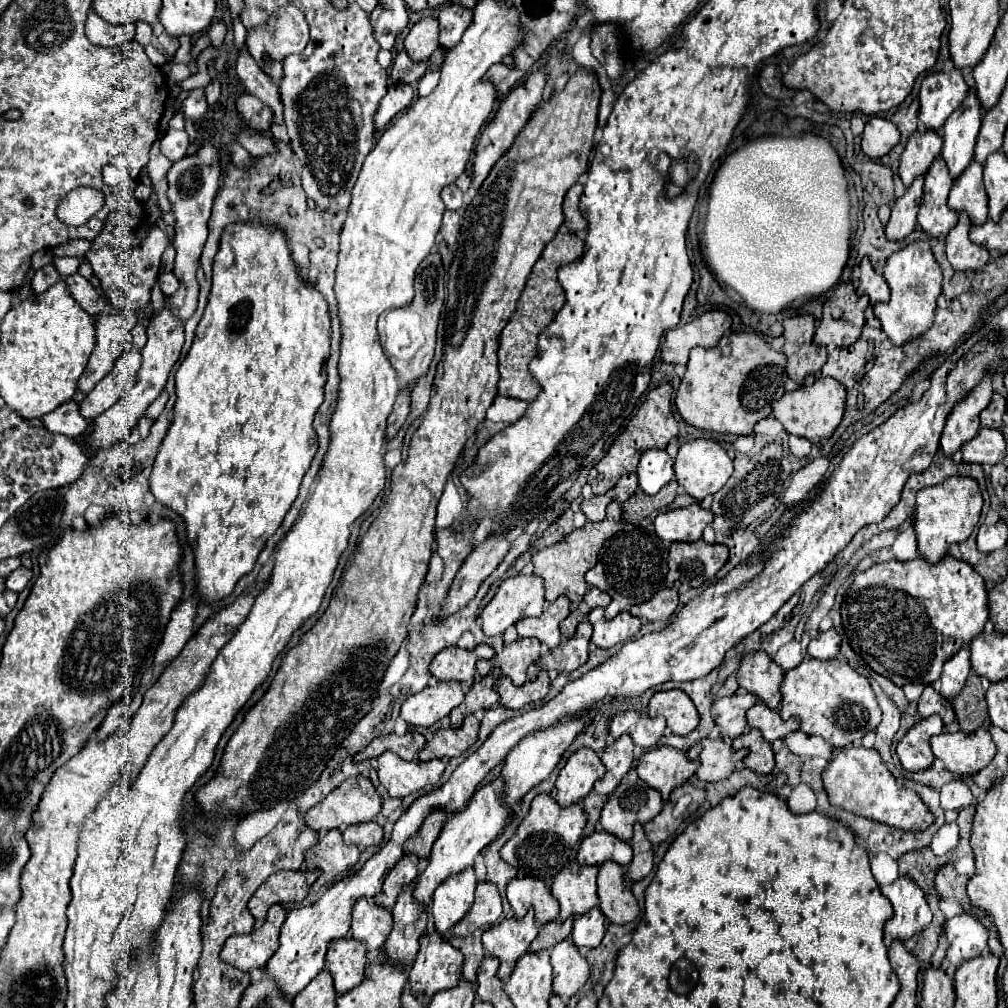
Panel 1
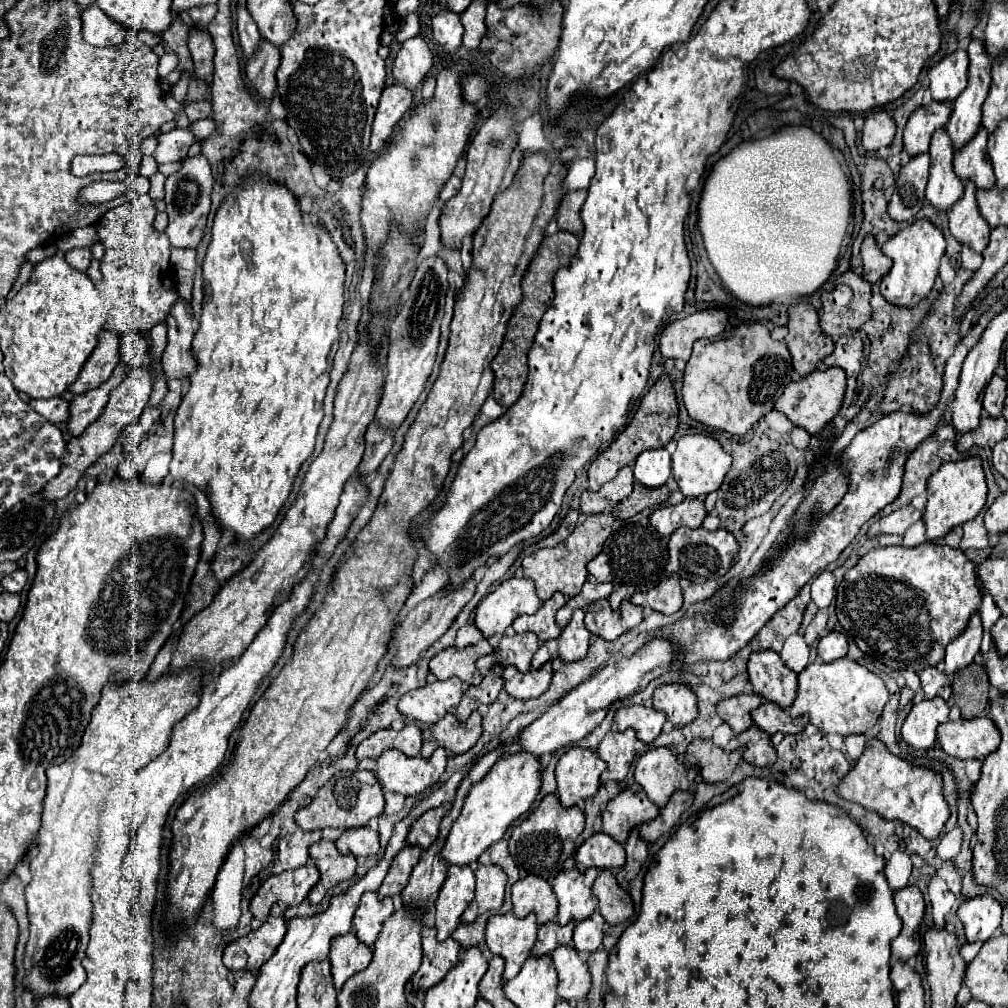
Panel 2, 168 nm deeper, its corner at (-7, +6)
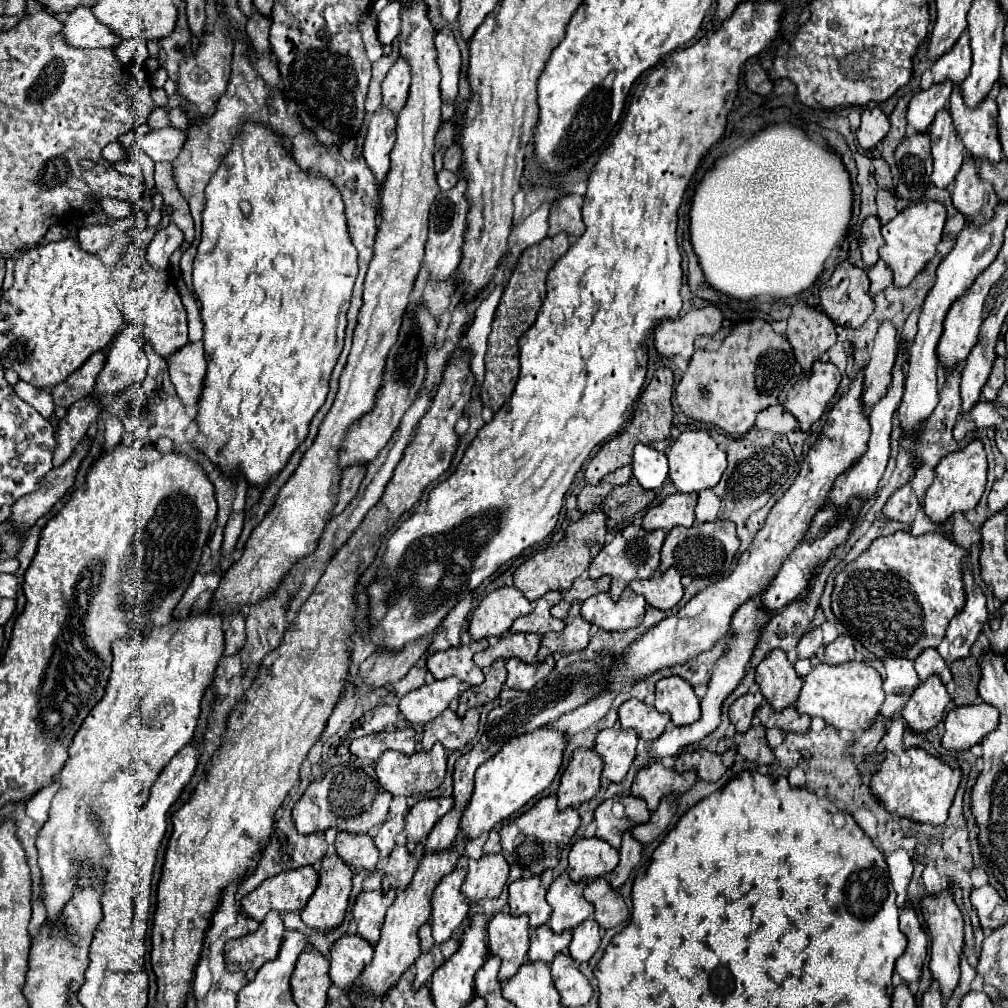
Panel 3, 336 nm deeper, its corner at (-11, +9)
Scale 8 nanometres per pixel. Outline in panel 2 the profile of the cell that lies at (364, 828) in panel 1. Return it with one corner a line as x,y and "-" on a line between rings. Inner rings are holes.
369,827
345,829
335,845
343,855
351,853
355,857
371,857
379,853
379,835

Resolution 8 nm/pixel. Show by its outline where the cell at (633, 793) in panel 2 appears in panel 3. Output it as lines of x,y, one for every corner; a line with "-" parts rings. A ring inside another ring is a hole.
613,798
605,800
597,810
595,810
595,822
597,822
597,838
607,840
613,848
621,846
621,836
625,830
629,830
633,826
631,820
627,818
615,818
611,812
613,806

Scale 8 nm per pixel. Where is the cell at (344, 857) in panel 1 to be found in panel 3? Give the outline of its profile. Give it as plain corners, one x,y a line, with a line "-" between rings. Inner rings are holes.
337,854
325,856
321,860
319,886
301,912
303,922
317,930
335,928
343,920
349,904
351,878
353,872
349,864
343,864

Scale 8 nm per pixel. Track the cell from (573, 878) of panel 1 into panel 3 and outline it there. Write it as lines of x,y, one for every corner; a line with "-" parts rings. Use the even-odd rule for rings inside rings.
561,874
553,880
551,888
547,890
547,902
553,906
553,914
549,926
553,932
563,932
567,928
579,926
583,920
593,916
593,904
585,900
583,890
589,880
573,882
569,874

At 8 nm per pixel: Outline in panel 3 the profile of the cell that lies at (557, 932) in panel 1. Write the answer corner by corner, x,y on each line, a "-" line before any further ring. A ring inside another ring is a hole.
547,924
539,926
531,932
531,948
527,952
527,960
553,962
555,954
567,950
569,942
571,942
571,930
555,934

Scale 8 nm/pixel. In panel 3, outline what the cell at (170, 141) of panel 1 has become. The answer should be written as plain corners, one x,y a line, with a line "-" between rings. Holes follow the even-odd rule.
161,128
161,130
151,130
145,136
141,136
137,140
137,146
151,156
153,162
161,162
161,160
169,160
173,162
179,152
183,150
183,144
187,142
187,134
183,130
177,128

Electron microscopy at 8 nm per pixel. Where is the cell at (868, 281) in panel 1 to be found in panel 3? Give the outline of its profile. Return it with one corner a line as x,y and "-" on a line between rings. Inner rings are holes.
869,216
861,226
861,240
859,250
863,254
863,262
867,266
875,266
879,260
879,248
885,244
881,236
881,224
875,216

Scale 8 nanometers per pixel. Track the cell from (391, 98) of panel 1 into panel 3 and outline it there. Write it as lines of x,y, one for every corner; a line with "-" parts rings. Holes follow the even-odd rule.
381,106
371,116
371,122
367,128
363,158
373,170
377,184
385,180
385,174
389,170
389,154
395,146
395,126
397,126
397,114
391,108

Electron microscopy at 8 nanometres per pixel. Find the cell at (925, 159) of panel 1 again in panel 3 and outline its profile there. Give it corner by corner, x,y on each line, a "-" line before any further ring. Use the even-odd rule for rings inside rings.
933,84
929,90
921,90
911,98
907,110
907,124
917,134
925,134
935,114
947,108
951,98
951,88
953,84

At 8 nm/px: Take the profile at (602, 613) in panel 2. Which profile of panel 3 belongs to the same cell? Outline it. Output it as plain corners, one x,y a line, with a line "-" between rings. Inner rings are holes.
625,588
617,602
613,602
607,592
601,592
587,598
581,606
581,614
589,624
609,632
637,628
643,622
645,610
645,598
633,594
629,588

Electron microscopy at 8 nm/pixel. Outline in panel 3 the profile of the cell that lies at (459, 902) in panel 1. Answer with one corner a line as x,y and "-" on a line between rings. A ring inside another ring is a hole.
455,868
447,874
433,892
433,938
437,944
449,940
453,932
469,914
469,902
461,896
461,884
467,878
467,870

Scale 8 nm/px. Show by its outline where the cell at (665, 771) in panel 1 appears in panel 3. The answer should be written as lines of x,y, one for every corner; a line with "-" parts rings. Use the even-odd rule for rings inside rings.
651,762
637,772
635,782
631,786
631,794
643,798
651,810
657,810
661,798
673,792
675,778
677,772
673,768
665,768
659,762

